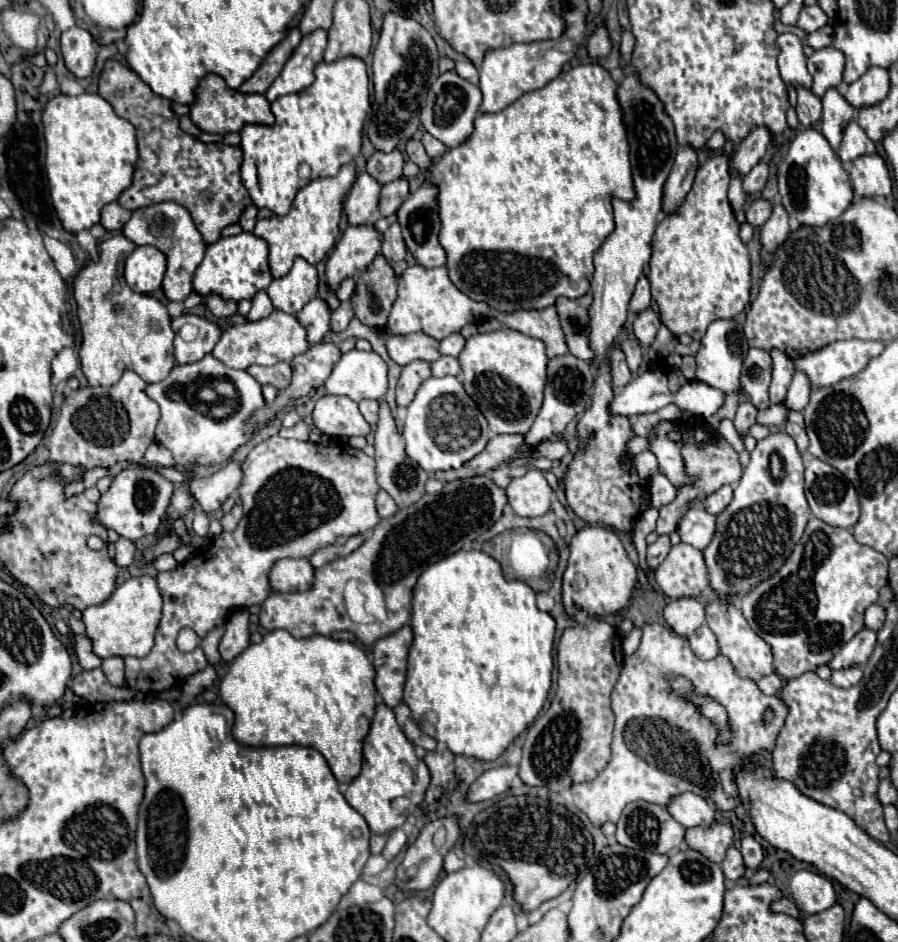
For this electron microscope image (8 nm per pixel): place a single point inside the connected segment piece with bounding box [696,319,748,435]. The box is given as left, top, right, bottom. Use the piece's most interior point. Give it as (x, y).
(718, 362)

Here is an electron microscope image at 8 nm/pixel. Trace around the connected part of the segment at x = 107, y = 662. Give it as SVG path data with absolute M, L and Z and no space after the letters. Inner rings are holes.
M120 657L104 659L102 661L102 671L112 685L116 685L116 687L124 685L124 661Z

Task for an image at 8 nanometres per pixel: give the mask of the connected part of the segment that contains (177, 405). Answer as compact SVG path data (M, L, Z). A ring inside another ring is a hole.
M206 355L204 359L200 359L196 363L190 363L190 365L176 365L164 381L148 385L146 393L152 401L156 401L160 405L160 421L156 425L156 441L160 445L164 445L166 449L170 449L176 463L182 465L182 467L186 467L190 463L200 465L200 467L214 467L214 465L228 463L234 457L234 453L258 433L258 427L254 427L250 423L250 417L256 409L266 405L266 401L262 397L262 385L248 371L230 369L212 355ZM200 377L216 377L216 379L232 381L234 387L240 393L242 407L238 411L246 409L246 413L232 413L224 419L212 419L204 413L196 411L184 399L184 391L186 391L188 385L192 385Z

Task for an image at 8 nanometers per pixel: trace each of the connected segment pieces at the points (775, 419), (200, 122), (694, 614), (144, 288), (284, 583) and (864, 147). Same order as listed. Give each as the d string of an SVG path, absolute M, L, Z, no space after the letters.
M776 405L776 407L768 407L764 411L758 411L758 417L756 421L762 423L762 425L768 425L768 427L778 427L786 417L786 409L782 405Z
M206 75L198 89L196 89L196 101L190 105L190 117L198 129L206 133L230 133L230 131L242 131L248 123L260 123L260 125L274 125L274 115L270 111L270 103L264 95L258 93L240 93L236 89L228 89L226 81L218 75Z
M692 597L670 601L664 607L666 623L684 637L690 637L704 623L704 605Z
M140 245L126 259L126 283L136 293L152 293L162 285L166 273L166 257L152 245Z
M280 559L268 577L272 591L306 591L312 585L314 569L308 559Z
M850 121L844 131L842 145L838 149L838 157L842 159L842 163L852 163L856 157L872 155L872 153L876 153L874 141L868 139L864 129L860 129L860 125L856 125L856 121Z

